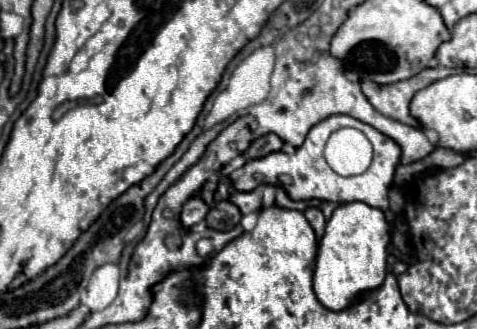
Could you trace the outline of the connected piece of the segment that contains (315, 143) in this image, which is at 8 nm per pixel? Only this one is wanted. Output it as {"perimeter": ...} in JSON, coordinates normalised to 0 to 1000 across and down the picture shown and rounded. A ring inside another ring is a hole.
{"perimeter":[[[704,347],[704,353],[692,353],[675,371],[667,371],[642,413],[637,438],[629,450],[621,450],[616,468],[600,468],[600,462],[570,462],[553,480],[532,480],[532,486],[520,486],[507,511],[491,517],[482,529],[482,553],[495,578],[507,578],[507,584],[524,584],[532,578],[537,565],[549,559],[587,559],[587,535],[608,535],[612,541],[612,559],[600,559],[600,584],[612,608],[654,608],[654,602],[667,602],[667,608],[692,608],[692,614],[763,614],[780,632],[801,632],[801,638],[813,638],[813,571],[822,559],[822,541],[826,541],[826,523],[830,523],[830,505],[839,498],[839,444],[813,419],[809,407],[792,401],[788,389],[780,389],[776,377],[763,377],[738,353],[721,353],[721,347]],[[721,383],[734,383],[734,389],[755,389],[755,401],[763,401],[771,413],[771,426],[780,432],[784,444],[784,486],[776,498],[776,511],[755,529],[755,535],[734,535],[734,541],[721,541],[721,535],[709,535],[700,517],[692,517],[683,505],[683,486],[679,486],[679,468],[675,468],[675,450],[688,426],[688,413],[709,395],[709,389],[721,389]]]}

